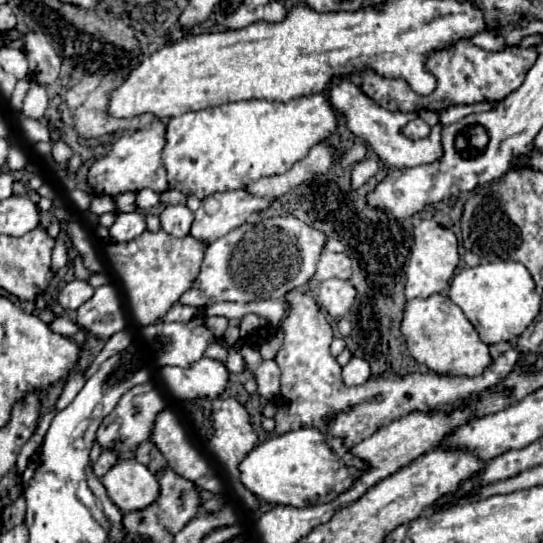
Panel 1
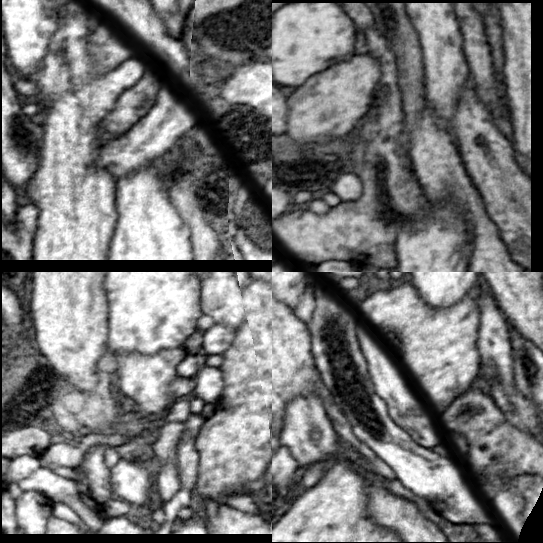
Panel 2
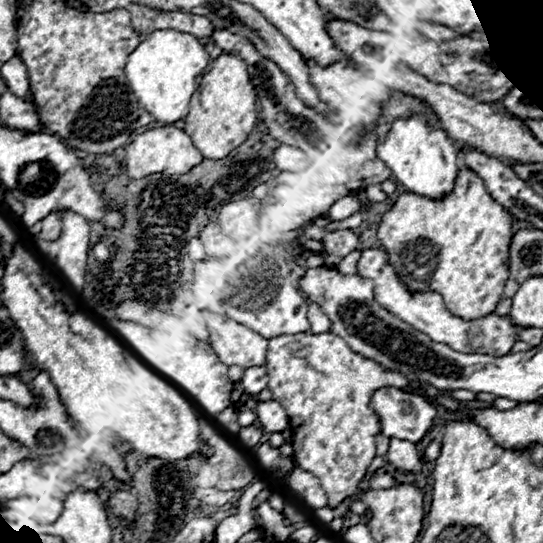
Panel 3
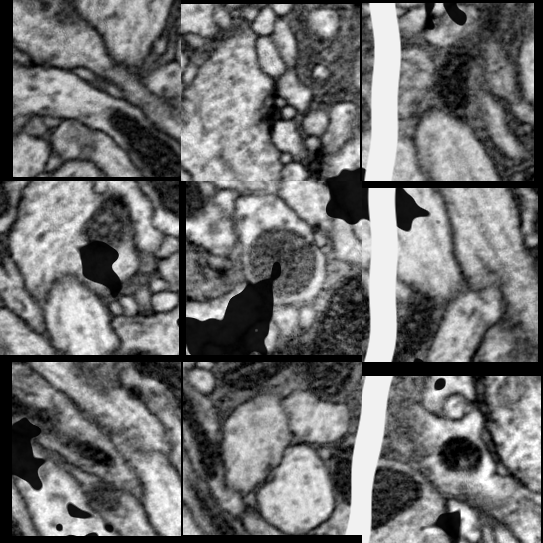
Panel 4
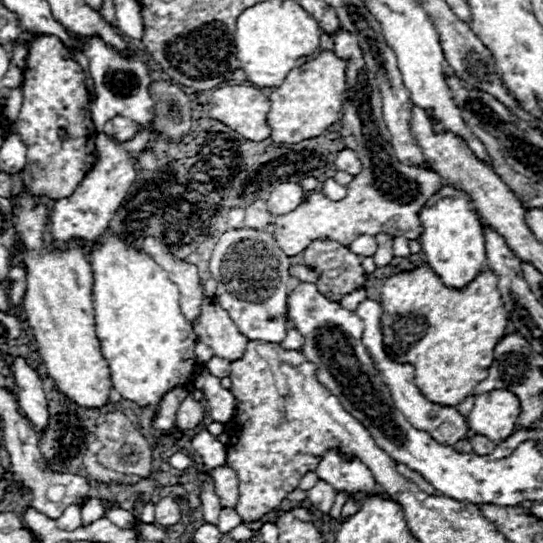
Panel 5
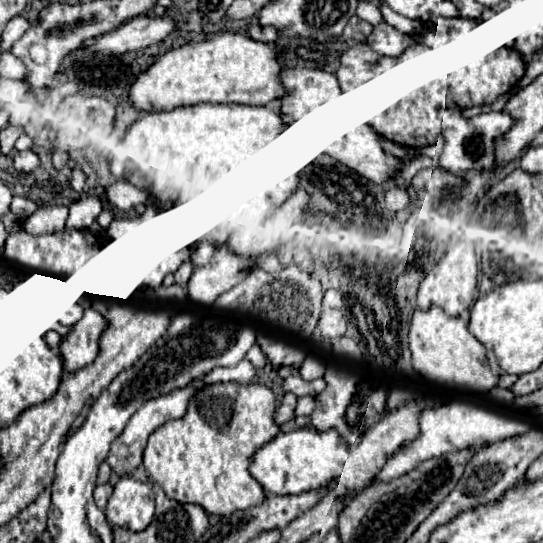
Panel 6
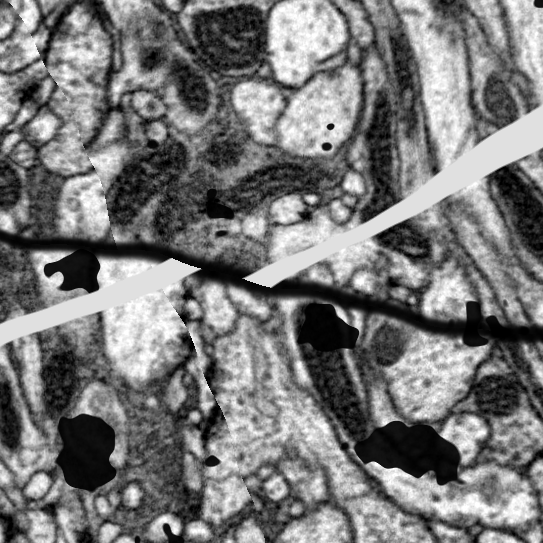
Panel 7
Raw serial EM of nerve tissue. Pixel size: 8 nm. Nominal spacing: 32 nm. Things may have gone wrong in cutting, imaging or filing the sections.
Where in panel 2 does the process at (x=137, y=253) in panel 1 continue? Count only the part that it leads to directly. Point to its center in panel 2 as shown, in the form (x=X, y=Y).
(x=270, y=349)

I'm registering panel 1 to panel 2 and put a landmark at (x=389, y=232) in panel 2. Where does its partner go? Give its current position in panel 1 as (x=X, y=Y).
(x=312, y=421)

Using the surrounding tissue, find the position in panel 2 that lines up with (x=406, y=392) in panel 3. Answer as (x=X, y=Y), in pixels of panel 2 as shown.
(x=325, y=420)

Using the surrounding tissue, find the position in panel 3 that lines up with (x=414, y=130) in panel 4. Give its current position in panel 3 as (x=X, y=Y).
(x=197, y=429)

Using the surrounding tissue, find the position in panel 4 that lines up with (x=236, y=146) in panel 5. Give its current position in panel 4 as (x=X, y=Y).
(x=316, y=380)

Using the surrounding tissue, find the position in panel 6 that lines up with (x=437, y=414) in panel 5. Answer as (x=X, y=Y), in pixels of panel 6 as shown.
(x=138, y=445)

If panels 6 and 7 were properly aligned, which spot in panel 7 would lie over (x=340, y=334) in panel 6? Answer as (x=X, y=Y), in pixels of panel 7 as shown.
(x=266, y=214)

